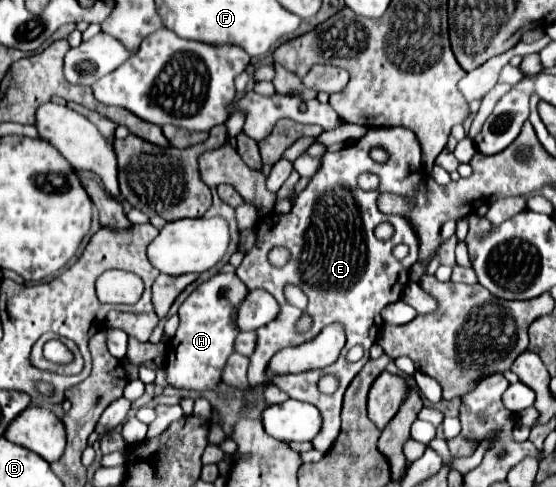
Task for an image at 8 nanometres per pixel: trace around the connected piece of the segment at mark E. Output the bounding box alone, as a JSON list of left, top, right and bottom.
[237,128,423,452]

